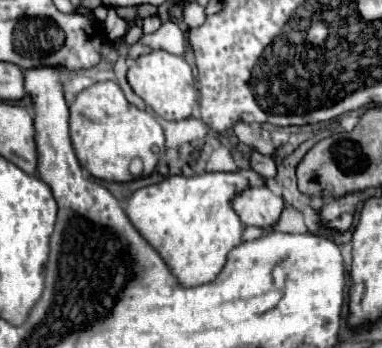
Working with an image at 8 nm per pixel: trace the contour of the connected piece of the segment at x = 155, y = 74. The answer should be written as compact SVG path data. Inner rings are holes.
M152 51L152 53L140 55L138 59L132 61L128 69L128 81L134 93L140 95L158 117L166 121L182 121L192 115L198 89L194 85L192 67L186 63L184 57L170 55L168 51Z

